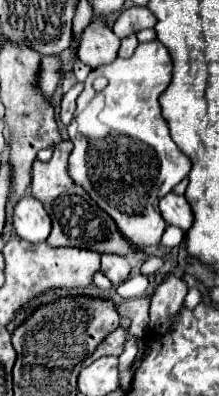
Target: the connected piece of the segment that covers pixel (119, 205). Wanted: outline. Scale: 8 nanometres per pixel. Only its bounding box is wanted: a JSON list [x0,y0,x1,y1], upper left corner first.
[68,40,192,256]

